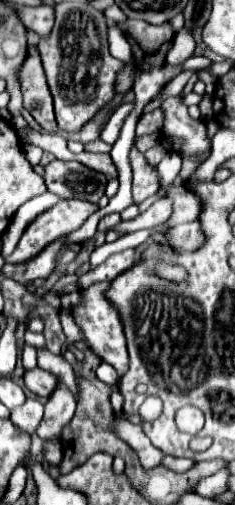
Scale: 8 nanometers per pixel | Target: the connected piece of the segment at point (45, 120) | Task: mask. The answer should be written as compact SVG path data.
M29 48L29 56L19 74L21 90L25 96L25 108L47 132L57 132L57 122L53 116L53 100L49 96L49 86L41 68L39 52Z

